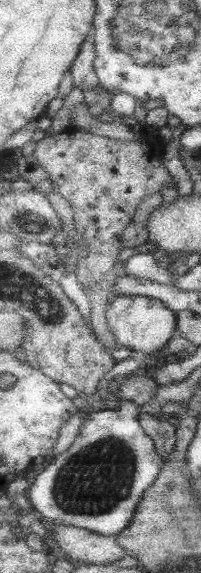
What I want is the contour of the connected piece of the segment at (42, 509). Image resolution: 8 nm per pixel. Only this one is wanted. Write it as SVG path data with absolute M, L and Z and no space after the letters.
M131 401L122 403L122 407L116 410L107 406L99 406L93 410L76 444L56 457L54 463L45 468L33 483L28 497L37 509L38 516L47 524L72 525L115 537L132 525L138 513L138 505L150 487L158 481L165 467L162 455L156 451L154 439L142 427L140 412L141 406Z

